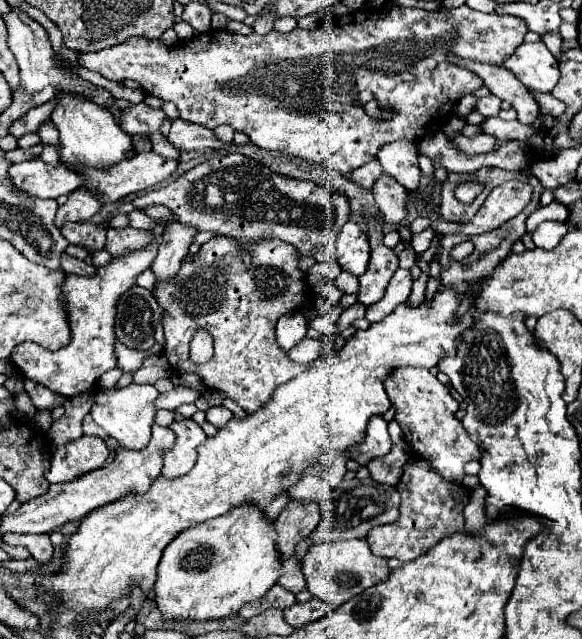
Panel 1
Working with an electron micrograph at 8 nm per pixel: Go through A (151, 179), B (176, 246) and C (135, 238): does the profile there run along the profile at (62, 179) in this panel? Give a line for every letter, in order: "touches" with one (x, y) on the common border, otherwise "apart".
A: touches (81, 174)
B: apart
C: apart

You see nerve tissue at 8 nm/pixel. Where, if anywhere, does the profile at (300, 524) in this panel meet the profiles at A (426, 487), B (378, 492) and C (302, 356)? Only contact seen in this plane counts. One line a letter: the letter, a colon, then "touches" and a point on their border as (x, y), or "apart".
A: apart
B: touches (318, 520)
C: apart

